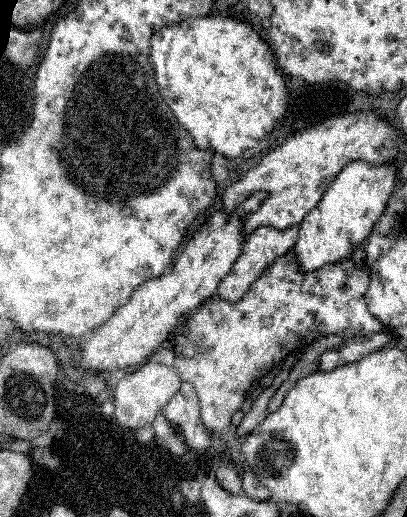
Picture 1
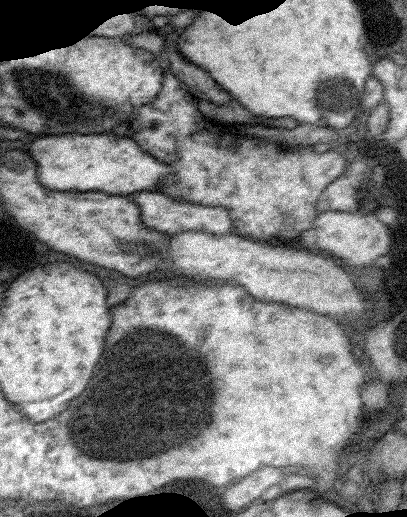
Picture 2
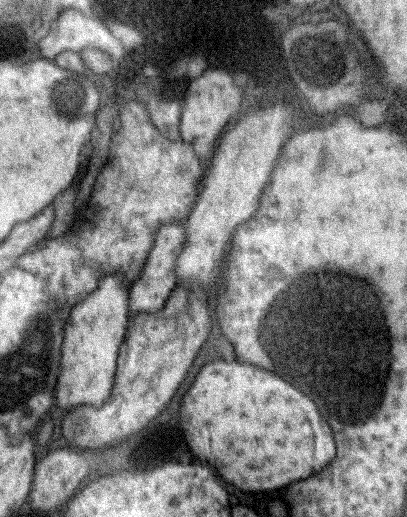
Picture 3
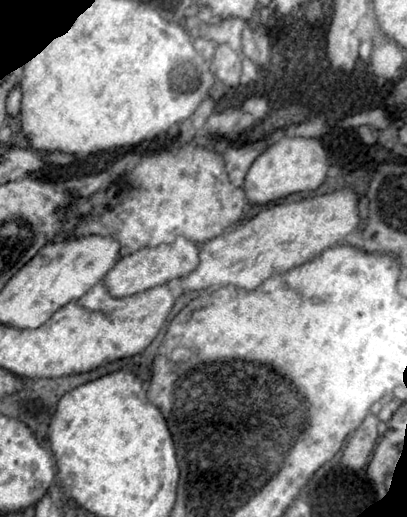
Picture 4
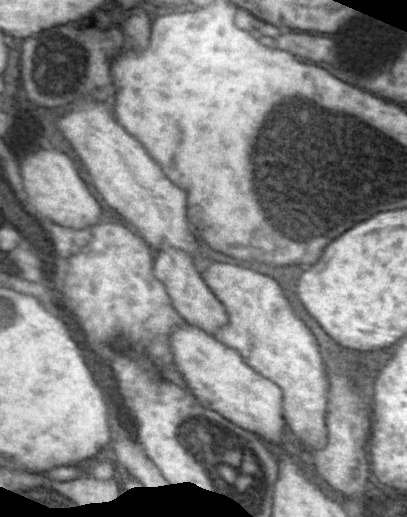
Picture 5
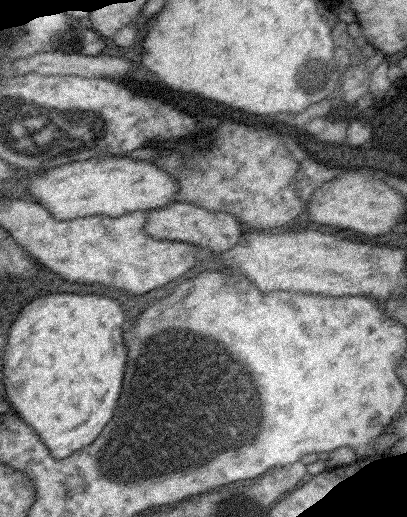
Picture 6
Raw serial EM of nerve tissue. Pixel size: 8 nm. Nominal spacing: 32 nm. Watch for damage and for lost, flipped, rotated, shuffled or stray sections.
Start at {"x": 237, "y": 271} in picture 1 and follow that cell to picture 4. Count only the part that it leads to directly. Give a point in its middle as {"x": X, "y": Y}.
{"x": 147, "y": 268}

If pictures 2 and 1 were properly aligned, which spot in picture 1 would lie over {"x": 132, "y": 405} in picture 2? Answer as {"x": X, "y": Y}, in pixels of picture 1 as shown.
{"x": 117, "y": 120}

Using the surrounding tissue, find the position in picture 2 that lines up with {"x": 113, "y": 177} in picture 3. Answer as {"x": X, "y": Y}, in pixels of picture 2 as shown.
{"x": 267, "y": 155}

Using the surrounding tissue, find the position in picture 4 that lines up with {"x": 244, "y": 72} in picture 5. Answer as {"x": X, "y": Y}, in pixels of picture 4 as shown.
{"x": 351, "y": 379}

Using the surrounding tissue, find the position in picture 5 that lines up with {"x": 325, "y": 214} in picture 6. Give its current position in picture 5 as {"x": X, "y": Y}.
{"x": 86, "y": 204}

